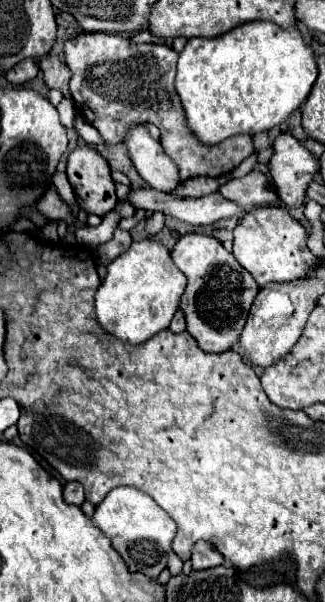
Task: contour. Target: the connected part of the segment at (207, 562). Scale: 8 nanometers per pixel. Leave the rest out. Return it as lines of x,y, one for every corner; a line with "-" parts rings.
198,540
198,544
192,546
192,566
194,570
206,570
206,568
214,568
224,564
224,558
214,550
214,546
210,542

